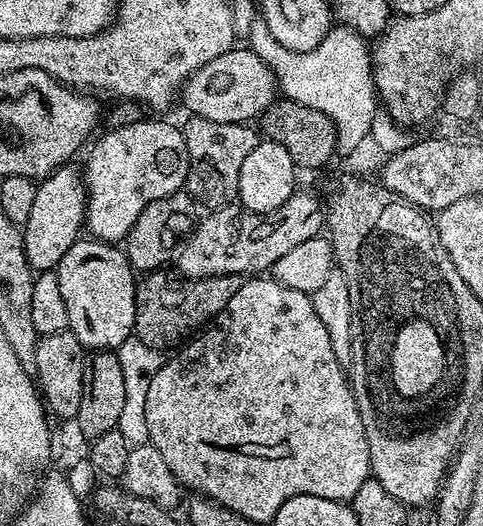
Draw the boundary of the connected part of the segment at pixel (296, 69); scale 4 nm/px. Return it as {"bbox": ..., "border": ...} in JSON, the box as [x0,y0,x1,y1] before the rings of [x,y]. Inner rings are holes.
{"bbox":[248,21,378,155],"border":[[[254,21],[249,30],[248,49],[268,64],[277,77],[280,93],[288,101],[323,112],[337,128],[337,148],[347,155],[372,132],[377,112],[378,93],[371,71],[371,54],[366,43],[352,30],[330,29],[329,35],[313,50],[290,50],[267,28],[263,21]],[[365,45],[365,46],[364,46]]]}

